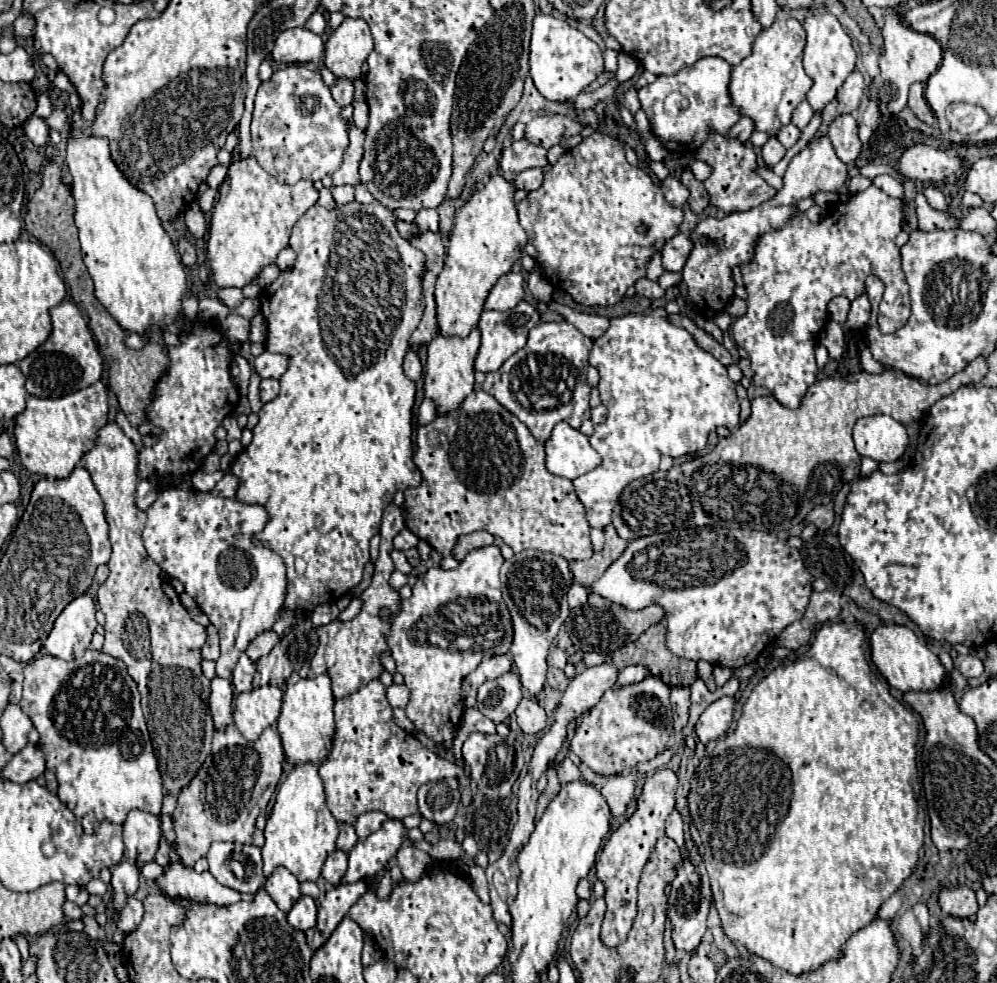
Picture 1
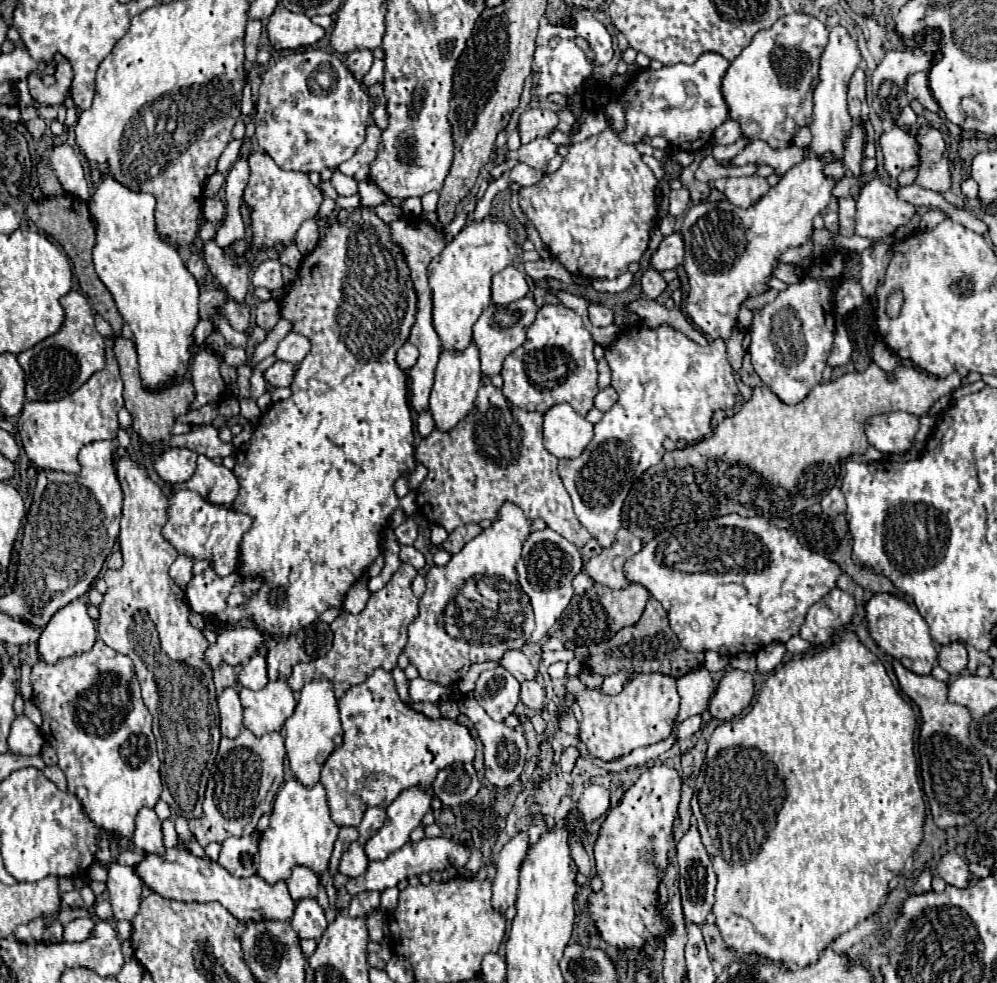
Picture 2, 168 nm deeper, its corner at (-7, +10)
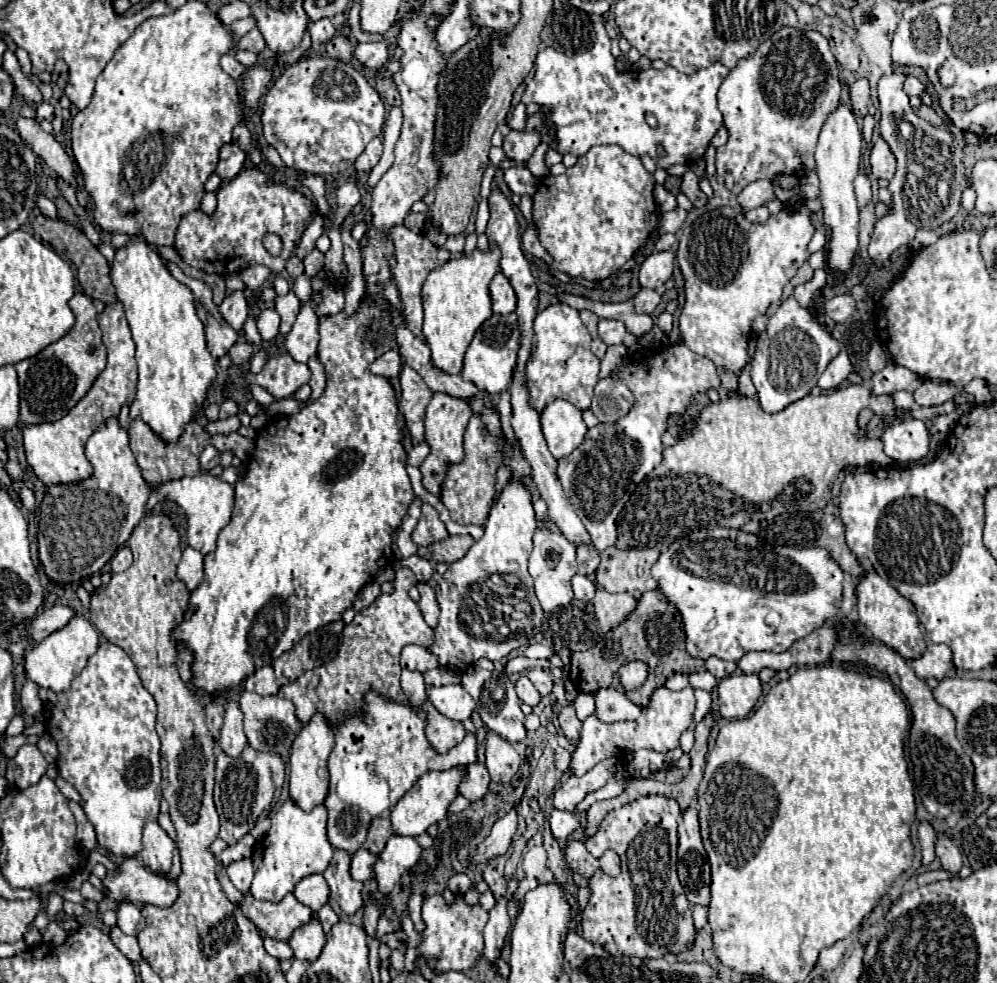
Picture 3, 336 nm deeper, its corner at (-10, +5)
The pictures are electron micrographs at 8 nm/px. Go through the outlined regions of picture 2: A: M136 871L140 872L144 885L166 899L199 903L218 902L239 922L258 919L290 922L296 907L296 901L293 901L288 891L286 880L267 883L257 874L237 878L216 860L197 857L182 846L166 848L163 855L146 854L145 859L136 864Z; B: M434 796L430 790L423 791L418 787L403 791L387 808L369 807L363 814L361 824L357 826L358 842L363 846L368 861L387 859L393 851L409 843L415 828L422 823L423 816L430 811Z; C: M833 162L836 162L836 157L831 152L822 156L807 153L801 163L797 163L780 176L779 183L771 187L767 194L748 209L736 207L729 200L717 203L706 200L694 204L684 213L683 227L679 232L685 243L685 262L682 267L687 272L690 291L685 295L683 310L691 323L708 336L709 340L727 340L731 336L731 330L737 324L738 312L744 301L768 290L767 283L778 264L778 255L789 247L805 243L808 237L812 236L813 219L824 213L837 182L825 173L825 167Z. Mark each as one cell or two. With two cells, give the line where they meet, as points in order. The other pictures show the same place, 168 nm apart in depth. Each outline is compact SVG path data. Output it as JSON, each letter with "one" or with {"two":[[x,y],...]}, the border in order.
{"A":"one","B":{"two":[[386,808],[384,822],[364,843],[364,846]]},"C":"one"}

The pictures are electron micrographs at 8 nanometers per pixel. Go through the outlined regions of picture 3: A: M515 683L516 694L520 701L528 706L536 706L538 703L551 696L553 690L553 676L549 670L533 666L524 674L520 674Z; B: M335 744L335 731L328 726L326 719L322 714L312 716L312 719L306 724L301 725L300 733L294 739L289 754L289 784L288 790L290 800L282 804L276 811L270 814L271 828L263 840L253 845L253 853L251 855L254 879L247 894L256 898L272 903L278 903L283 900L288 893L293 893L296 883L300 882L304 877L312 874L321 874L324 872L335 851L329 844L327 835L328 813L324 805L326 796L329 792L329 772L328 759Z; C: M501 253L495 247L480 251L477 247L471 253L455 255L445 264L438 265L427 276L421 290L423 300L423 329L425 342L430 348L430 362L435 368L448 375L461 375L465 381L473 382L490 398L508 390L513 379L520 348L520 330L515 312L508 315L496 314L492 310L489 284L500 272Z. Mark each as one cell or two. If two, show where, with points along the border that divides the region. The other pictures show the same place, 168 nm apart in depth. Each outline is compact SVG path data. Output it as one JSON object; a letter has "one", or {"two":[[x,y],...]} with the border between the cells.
{"A":{"two":[[524,673],[534,686],[542,699]]},"B":{"two":[[290,799],[305,811],[309,811],[316,805],[322,805]]},"C":{"two":[[492,312],[475,330],[467,345],[463,355],[461,374]]}}

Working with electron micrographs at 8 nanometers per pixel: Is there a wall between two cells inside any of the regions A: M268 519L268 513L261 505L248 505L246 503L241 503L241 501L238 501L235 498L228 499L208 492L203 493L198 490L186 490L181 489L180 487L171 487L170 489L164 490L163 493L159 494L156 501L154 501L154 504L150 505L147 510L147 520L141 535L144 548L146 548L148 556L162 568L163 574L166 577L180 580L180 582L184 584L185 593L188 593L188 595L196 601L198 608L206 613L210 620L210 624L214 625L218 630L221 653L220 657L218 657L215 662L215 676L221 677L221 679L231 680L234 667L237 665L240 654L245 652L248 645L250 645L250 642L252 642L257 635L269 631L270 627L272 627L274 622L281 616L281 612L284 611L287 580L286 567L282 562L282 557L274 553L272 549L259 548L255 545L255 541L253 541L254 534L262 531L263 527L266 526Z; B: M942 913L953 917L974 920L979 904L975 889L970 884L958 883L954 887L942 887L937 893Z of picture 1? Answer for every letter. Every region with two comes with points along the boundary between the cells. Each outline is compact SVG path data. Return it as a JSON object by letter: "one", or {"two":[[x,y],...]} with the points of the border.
{"A":"one","B":"one"}

